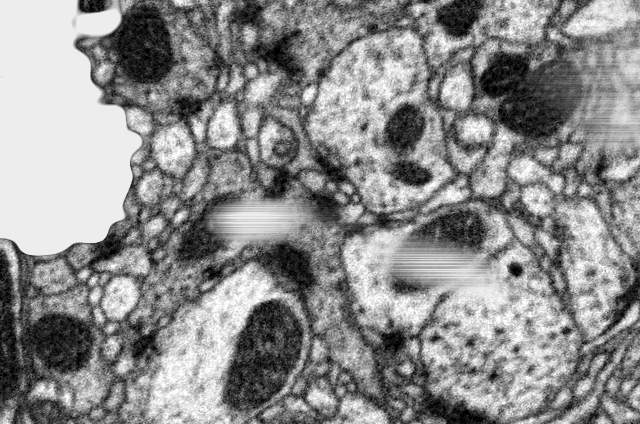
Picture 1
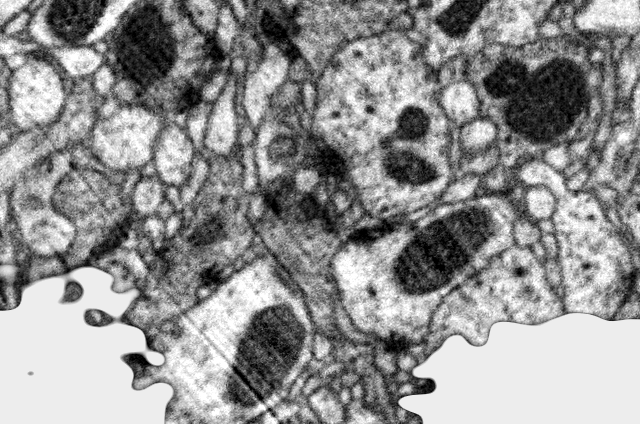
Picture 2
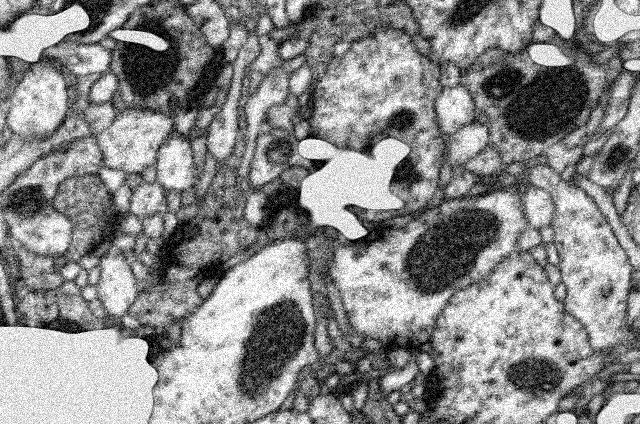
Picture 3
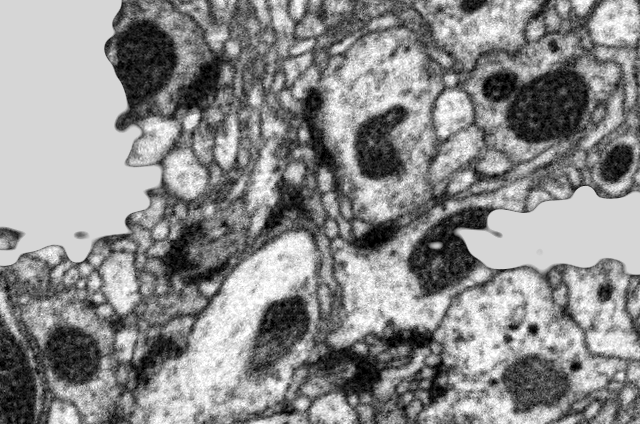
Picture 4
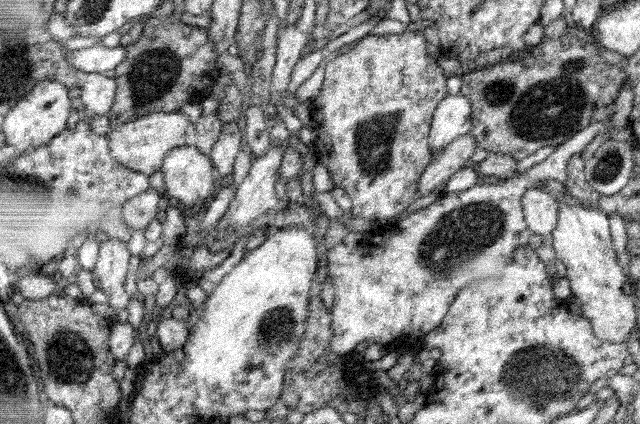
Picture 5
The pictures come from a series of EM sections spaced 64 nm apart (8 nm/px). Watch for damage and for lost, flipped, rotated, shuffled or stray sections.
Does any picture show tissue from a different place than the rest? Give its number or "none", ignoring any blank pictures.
none

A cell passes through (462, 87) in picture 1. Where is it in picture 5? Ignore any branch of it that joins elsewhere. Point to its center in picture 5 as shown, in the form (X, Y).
(453, 119)

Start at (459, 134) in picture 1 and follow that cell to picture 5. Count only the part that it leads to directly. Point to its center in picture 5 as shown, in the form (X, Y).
(460, 154)

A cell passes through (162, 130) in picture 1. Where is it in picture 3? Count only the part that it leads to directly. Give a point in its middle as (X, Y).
(177, 171)

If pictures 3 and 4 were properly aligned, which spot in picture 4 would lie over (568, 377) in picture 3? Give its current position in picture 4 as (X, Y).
(564, 386)

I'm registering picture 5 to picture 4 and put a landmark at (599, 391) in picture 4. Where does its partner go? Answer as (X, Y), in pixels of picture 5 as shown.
(605, 377)

